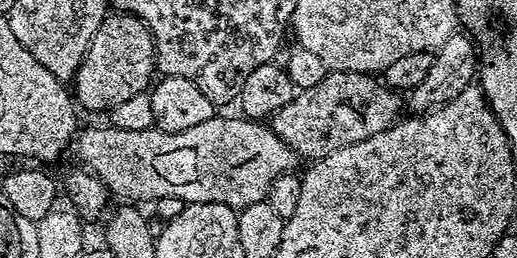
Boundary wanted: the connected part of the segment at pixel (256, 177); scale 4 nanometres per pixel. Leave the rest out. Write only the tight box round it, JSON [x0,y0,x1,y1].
[75,115,299,211]

